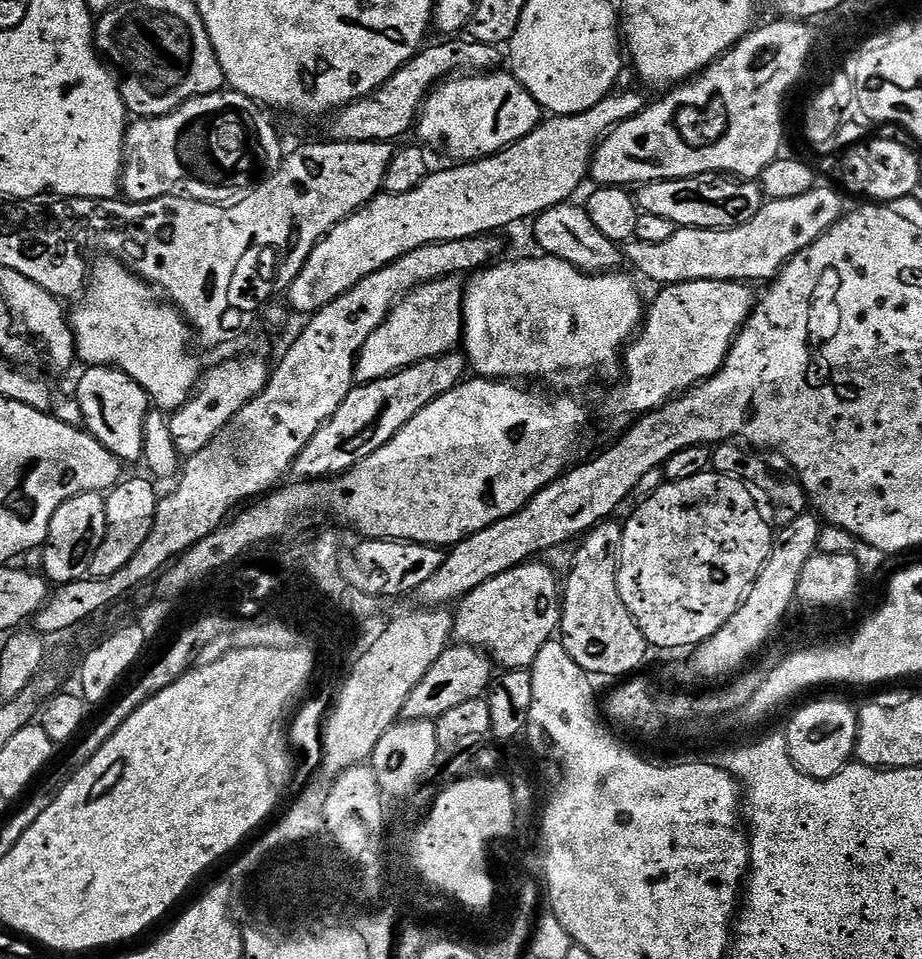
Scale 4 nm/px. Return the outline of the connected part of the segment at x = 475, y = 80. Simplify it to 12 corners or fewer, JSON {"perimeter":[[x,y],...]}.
{"perimeter":[[511,71],[448,78],[424,97],[421,145],[494,156],[542,109]]}

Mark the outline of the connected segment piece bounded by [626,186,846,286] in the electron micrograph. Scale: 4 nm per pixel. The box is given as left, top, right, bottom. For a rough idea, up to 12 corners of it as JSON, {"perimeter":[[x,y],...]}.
{"perimeter":[[832,188],[768,200],[742,226],[633,239],[656,286],[768,282],[836,223]]}

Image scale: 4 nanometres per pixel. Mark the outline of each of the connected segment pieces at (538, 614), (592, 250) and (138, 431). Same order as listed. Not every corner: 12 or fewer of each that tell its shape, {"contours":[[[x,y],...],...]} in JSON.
{"contours":[[[529,562],[454,612],[454,636],[504,670],[557,635],[562,584]],[[576,202],[531,221],[539,251],[589,274],[622,252]],[[88,366],[83,427],[121,462],[144,455],[147,394],[121,368]]]}

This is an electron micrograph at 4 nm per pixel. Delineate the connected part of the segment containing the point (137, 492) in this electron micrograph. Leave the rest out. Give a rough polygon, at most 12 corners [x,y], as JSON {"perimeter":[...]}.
{"perimeter":[[121,479],[104,496],[95,578],[122,570],[154,526],[157,485]]}

